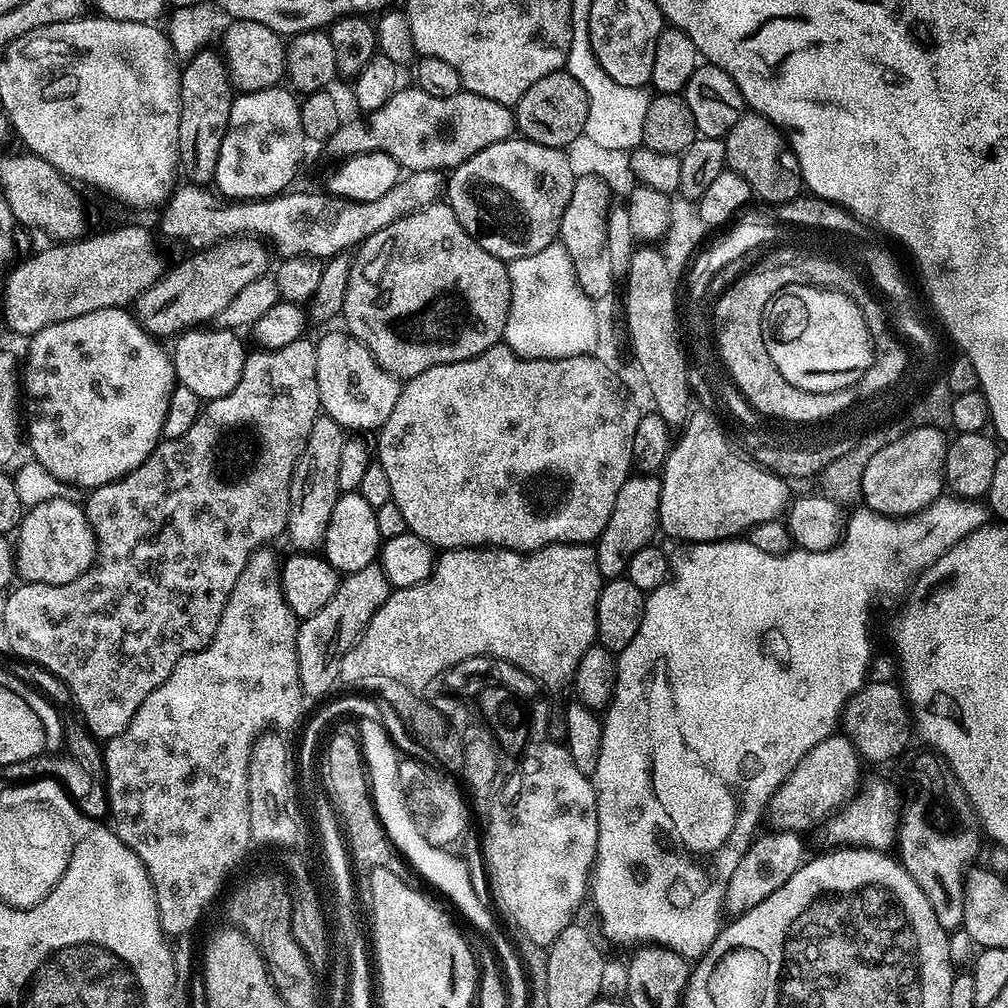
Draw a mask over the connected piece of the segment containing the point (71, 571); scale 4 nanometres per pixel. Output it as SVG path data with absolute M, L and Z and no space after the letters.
M58 495L53 500L47 500L41 504L31 505L20 517L20 526L14 546L16 568L21 581L30 584L65 584L74 582L82 574L92 569L96 562L96 535L88 521L88 513L83 507L80 508L72 500L64 500L63 495Z

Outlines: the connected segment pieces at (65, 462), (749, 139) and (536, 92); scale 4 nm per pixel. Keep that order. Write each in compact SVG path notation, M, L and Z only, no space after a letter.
M103 308L94 310L94 314L82 314L82 318L70 318L66 322L54 322L40 332L35 332L27 341L28 365L22 368L22 396L28 399L28 414L26 410L26 444L32 447L35 463L46 471L54 474L63 485L77 484L83 490L101 488L104 484L114 482L134 470L146 460L159 445L162 437L162 422L169 406L170 394L176 389L176 367L172 364L171 355L160 349L161 341L153 338L143 326L137 322L135 315L128 308Z
M747 111L731 127L723 141L726 146L727 171L746 178L757 201L765 200L772 206L779 206L798 199L805 191L804 179L795 156L791 149L784 148L780 130L764 116Z
M561 70L546 74L546 78L538 78L526 94L514 106L516 128L525 140L533 140L542 146L567 149L576 139L584 136L587 116L586 90L568 71Z

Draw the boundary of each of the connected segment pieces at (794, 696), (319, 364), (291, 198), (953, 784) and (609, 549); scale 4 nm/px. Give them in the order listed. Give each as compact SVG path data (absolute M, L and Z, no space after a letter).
M952 494L941 495L940 499L934 501L923 512L903 518L882 516L877 512L871 512L870 509L863 506L857 507L856 510L857 512L849 520L847 517L846 523L843 525L840 543L834 545L830 550L822 550L821 552L789 550L783 552L780 556L778 554L766 554L762 550L758 550L746 538L711 540L705 544L685 543L683 546L677 547L680 549L676 553L674 551L671 553L668 580L662 582L662 586L658 586L653 592L647 593L644 602L642 626L638 626L638 634L634 634L634 639L630 641L630 646L623 648L616 656L616 685L614 686L614 694L612 695L612 701L610 701L602 716L602 723L604 725L602 730L602 754L598 754L596 773L590 777L592 784L596 788L596 809L598 810L598 846L596 847L596 862L590 877L590 900L596 903L596 912L600 915L600 928L604 931L604 936L610 943L668 948L669 951L678 953L679 956L683 956L689 962L695 962L703 956L705 950L711 946L714 938L720 933L722 927L720 915L725 915L726 912L724 900L730 886L730 878L733 877L734 870L738 867L738 862L742 862L746 850L752 845L753 840L756 839L758 835L756 827L759 826L760 819L763 816L765 819L772 802L772 796L782 786L782 782L786 782L786 778L792 773L794 766L798 766L798 762L802 762L802 758L806 758L806 754L810 754L810 750L814 750L814 746L818 746L826 738L837 735L838 729L842 724L843 714L848 707L848 700L856 692L859 692L869 679L868 667L872 664L872 607L875 604L882 603L883 600L890 599L891 596L902 595L931 564L932 567L939 565L940 561L947 557L948 551L958 542L962 542L962 538L966 538L974 530L983 528L990 520L989 509L983 503L975 502L973 499L959 499Z
M347 331L328 332L321 340L315 341L316 377L318 378L318 394L323 415L334 418L345 430L352 428L356 432L375 433L390 418L390 410L394 410L394 402L398 402L402 384L397 377L390 375L376 361L376 356L361 340L355 340Z
M434 170L408 172L390 190L386 190L382 198L362 204L344 201L323 191L292 192L293 190L269 196L267 200L231 201L208 186L185 183L183 187L177 187L163 205L160 232L168 240L185 244L188 250L211 248L233 238L259 238L269 245L272 243L284 258L327 258L355 249L394 221L437 203L445 191L446 176L443 171Z
M923 751L913 758L904 780L896 834L900 848L898 859L910 878L918 882L930 906L934 906L938 926L951 934L964 923L964 881L966 873L977 863L982 829L974 806L952 767L935 751Z
M634 474L618 490L618 498L614 502L614 511L610 514L610 522L606 522L606 530L594 541L598 570L605 580L619 580L627 573L630 558L638 554L647 544L653 543L658 536L660 523L660 476Z

